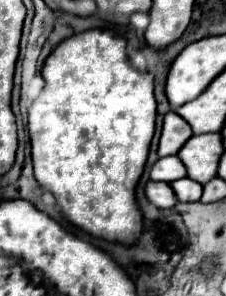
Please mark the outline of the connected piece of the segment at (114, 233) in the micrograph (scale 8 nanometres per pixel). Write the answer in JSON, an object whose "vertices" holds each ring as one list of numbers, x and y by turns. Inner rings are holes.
{"vertices":[[109,28,85,30,59,42,43,62,41,76,45,80,45,88,29,106,27,124,37,182,55,196,63,216,71,224,113,242,119,242,119,238,135,238,135,230,139,230,135,186,143,174,149,154,157,108,153,76,131,66,125,46,125,38]]}

